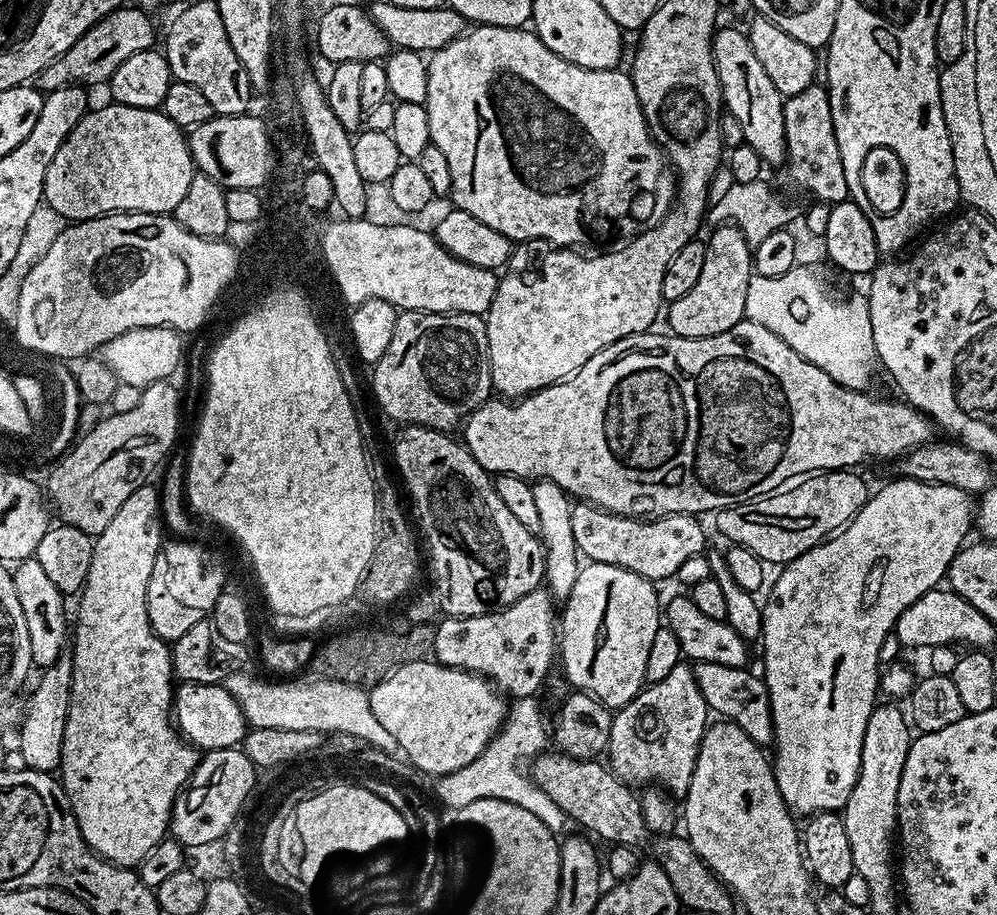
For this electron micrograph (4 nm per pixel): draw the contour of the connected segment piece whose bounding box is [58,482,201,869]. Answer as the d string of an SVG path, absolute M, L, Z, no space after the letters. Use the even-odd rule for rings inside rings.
M151 483L140 485L122 506L118 506L118 514L110 518L110 526L102 530L95 537L92 546L92 561L90 574L86 578L84 587L79 593L80 613L74 616L74 635L70 640L70 655L73 658L72 695L69 698L69 714L66 718L64 745L62 758L58 769L59 779L64 785L64 792L68 795L68 803L72 806L72 813L80 827L82 838L97 856L109 860L119 868L135 869L158 846L158 842L169 835L172 823L172 807L183 787L192 777L192 771L200 762L201 753L193 748L183 736L180 735L174 723L174 673L172 670L172 649L150 626L150 618L146 614L146 586L150 582L150 574L154 570L154 562L162 547L160 532L162 533L162 517L160 515L160 494Z

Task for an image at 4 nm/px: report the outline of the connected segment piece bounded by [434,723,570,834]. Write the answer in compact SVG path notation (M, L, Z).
M504 724L500 733L488 744L488 749L470 766L462 766L462 770L454 770L445 776L435 777L436 796L444 804L449 804L452 810L470 806L470 802L478 802L482 798L498 798L502 802L514 802L514 806L522 806L522 810L530 810L538 822L545 824L554 834L567 833L570 827L568 815L558 806L545 791L541 790L531 775L526 771L526 765L535 760L545 751L550 740L550 728L545 724Z

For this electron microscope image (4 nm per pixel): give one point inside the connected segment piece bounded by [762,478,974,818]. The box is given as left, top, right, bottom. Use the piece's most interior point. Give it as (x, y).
(830, 612)

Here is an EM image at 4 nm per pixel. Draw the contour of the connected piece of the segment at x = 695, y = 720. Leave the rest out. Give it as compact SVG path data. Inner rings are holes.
M688 662L674 666L674 670L670 670L670 674L662 678L662 682L654 682L641 688L640 693L625 708L613 715L606 760L612 771L629 785L659 786L676 798L683 798L687 794L694 778L700 743L710 723L708 703L706 698L702 698L702 690L698 690L698 682L692 669L693 665Z

